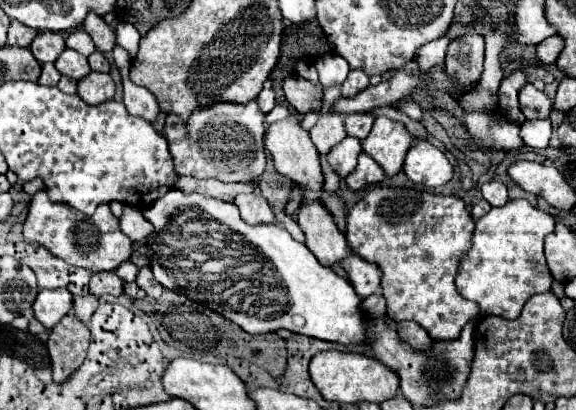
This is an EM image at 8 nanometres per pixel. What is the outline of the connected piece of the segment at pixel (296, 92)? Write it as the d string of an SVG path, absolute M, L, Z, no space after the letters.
M291 76L283 82L283 92L287 102L301 114L311 112L315 104L323 104L323 94L315 90L315 86L299 76Z

